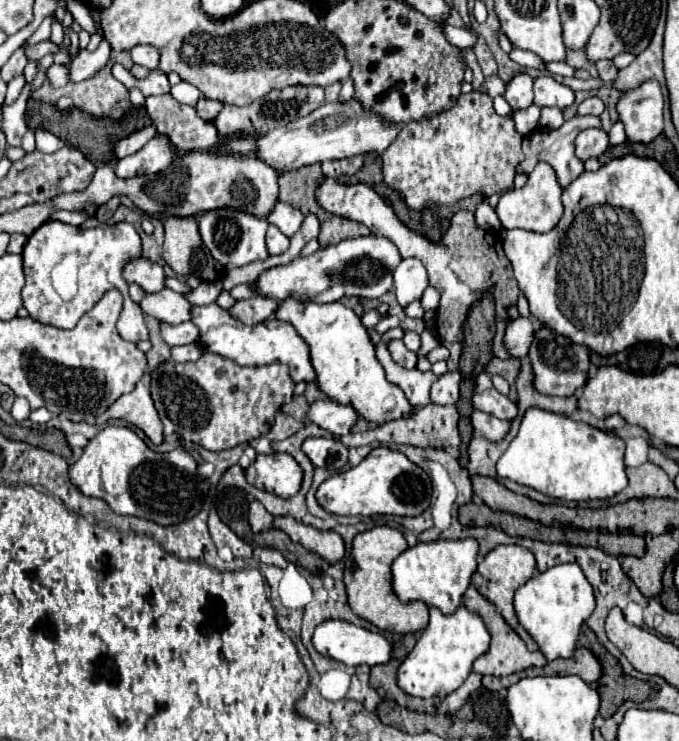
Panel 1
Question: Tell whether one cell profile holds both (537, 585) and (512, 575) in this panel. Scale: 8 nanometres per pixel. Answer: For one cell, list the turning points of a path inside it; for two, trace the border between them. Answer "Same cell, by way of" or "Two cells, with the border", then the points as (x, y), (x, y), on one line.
Two cells, with the border (537, 571), (535, 576), (532, 576), (528, 582), (516, 590), (513, 597), (513, 605), (520, 626), (536, 641), (539, 651)

